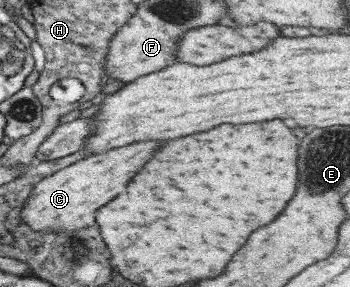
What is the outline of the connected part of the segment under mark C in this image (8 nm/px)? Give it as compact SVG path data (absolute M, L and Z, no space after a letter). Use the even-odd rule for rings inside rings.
M137 141L117 149L105 150L99 154L89 154L83 159L55 171L38 181L31 189L29 197L23 201L20 221L26 223L32 231L50 230L77 231L93 223L97 207L109 203L119 195L127 181L141 169L143 163L161 147L161 141Z

